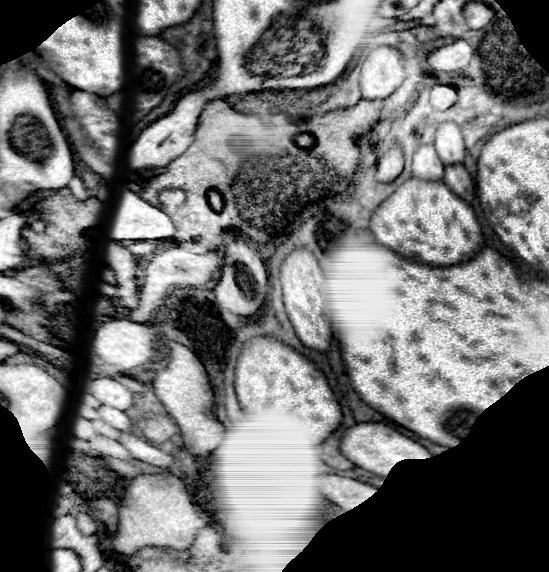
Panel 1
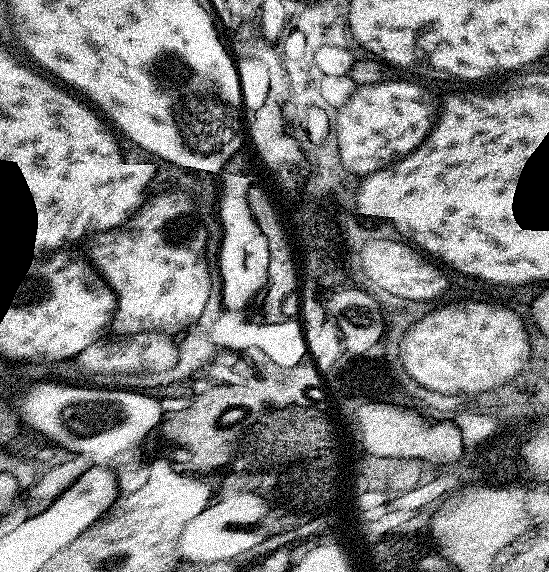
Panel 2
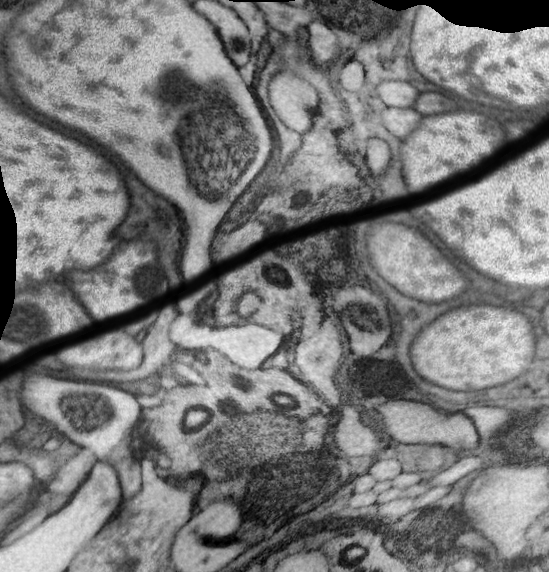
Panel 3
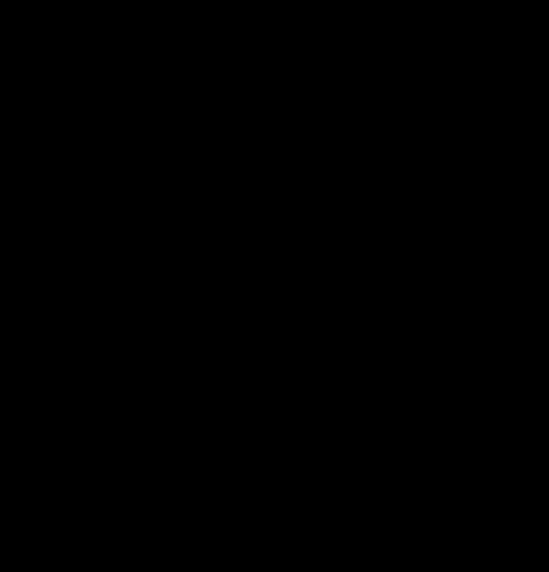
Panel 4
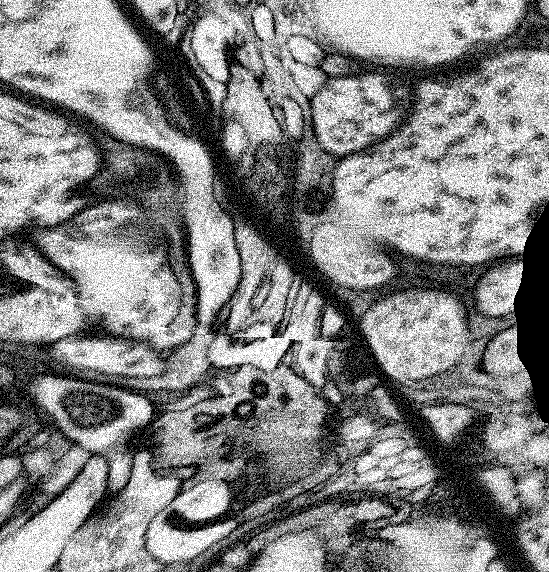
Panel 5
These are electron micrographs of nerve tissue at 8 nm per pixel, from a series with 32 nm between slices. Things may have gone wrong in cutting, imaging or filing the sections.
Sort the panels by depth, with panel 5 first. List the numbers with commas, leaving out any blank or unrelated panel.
5, 3, 2, 1

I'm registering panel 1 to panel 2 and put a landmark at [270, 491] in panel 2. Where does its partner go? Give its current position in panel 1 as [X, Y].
[54, 302]

